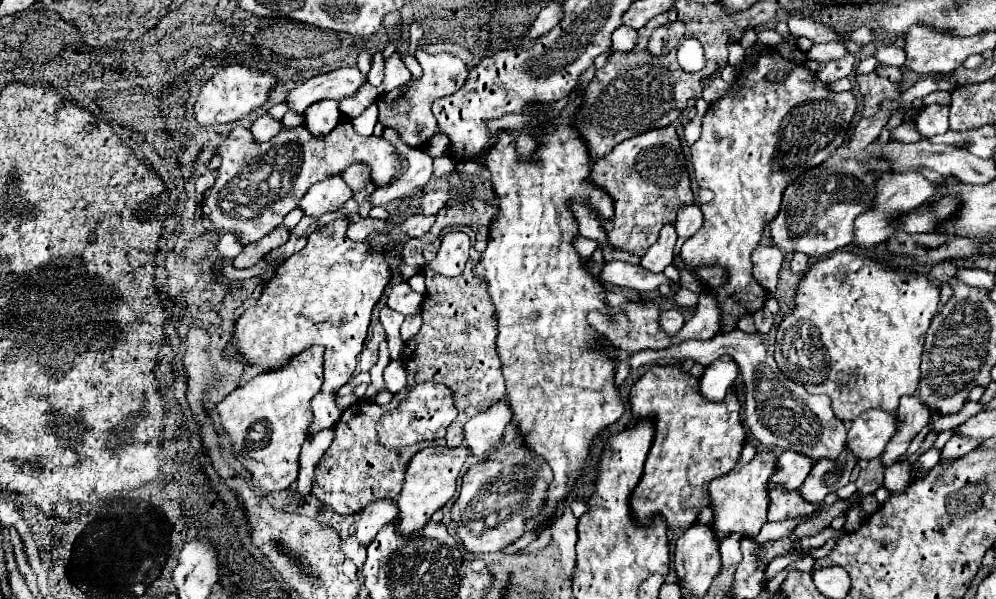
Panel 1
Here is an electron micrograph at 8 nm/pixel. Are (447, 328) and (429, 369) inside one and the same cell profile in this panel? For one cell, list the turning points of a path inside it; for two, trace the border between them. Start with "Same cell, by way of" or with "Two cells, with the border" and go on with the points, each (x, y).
Same cell, by way of (427, 344)

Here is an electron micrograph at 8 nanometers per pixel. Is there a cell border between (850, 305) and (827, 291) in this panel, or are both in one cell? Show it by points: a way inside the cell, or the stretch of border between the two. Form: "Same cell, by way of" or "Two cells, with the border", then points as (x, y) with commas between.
Same cell, by way of (838, 300)

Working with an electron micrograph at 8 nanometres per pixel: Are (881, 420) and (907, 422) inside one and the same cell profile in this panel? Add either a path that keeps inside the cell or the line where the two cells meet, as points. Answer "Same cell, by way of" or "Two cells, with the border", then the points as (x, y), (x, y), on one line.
Two cells, with the border (880, 456), (881, 452), (884, 452), (886, 445), (888, 445), (889, 440), (892, 439), (892, 437), (896, 434), (898, 424), (896, 412)

